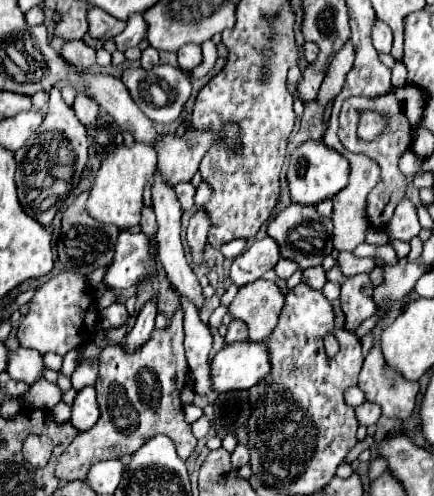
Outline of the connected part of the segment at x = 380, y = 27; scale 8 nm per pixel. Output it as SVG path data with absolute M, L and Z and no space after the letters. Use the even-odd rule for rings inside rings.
M377 22L373 28L373 46L377 52L389 52L393 44L393 34L391 28L383 22Z

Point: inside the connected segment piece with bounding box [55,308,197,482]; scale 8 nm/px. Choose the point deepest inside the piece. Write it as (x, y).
(149, 380)

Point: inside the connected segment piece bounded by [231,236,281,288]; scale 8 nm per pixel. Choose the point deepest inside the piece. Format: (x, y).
(262, 255)

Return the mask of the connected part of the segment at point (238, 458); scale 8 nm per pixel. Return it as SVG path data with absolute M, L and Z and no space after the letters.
M239 444L239 446L233 450L233 454L231 454L231 464L233 464L235 468L239 468L239 466L243 466L243 464L249 464L249 448L247 448L245 444Z

